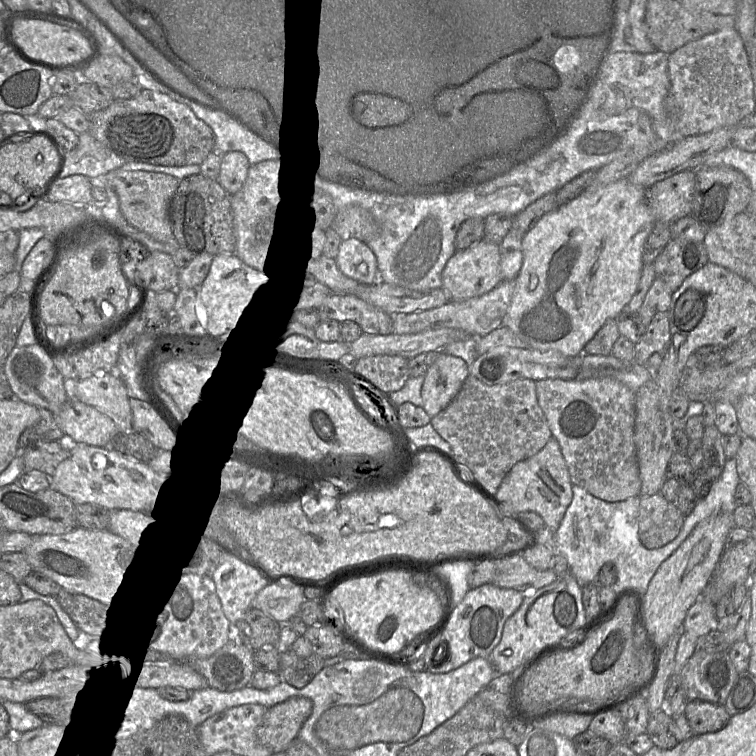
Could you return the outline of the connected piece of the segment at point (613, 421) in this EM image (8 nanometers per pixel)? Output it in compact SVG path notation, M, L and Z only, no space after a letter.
M611 377L536 381L538 404L560 445L571 482L606 502L639 496L641 479L634 442L635 393Z

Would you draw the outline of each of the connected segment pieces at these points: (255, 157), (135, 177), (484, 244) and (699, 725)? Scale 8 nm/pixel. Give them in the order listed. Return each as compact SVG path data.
M177 92L170 93L170 98L187 105L196 117L211 128L214 134L212 152L223 156L230 151L239 151L247 157L250 164L272 158L272 155L279 153L224 110L206 107Z
M119 168L108 172L96 182L102 182L104 187L107 185L113 188L119 199L120 211L130 225L156 241L163 243L174 241L169 205L179 185L179 179L164 173L126 171Z
M483 238L465 250L455 251L443 269L441 288L450 301L462 301L491 291L501 281L499 245Z
M688 701L685 716L694 735L717 732L723 729L730 720L724 705L706 701Z

